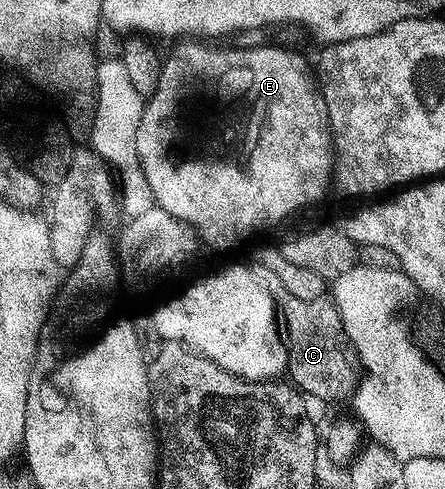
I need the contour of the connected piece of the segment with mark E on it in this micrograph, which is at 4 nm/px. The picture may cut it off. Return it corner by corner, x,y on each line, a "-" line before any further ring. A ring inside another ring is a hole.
177,43
169,56
163,57
158,78
158,90
147,97
142,122
138,122
138,158
150,182
150,190
156,199
155,207
161,208
174,218
188,224
201,241
213,244
216,248
228,248
239,242
251,232
260,232
263,228
272,228
283,220
299,214
303,208
312,208
327,192
334,180
334,149
332,130
326,126
324,98
318,94
318,80
308,73
308,64
291,48
185,48
185,43

